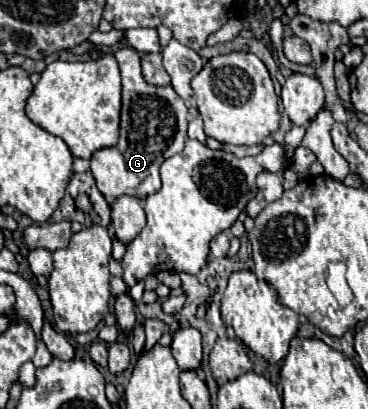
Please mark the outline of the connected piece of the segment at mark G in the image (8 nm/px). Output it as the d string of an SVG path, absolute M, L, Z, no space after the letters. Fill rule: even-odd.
M131 47L115 51L123 79L123 107L121 107L121 139L111 149L99 149L91 157L91 171L97 189L105 199L115 201L123 195L145 199L161 189L159 167L167 157L183 151L187 139L187 107L171 87L149 85L141 75L139 53Z

